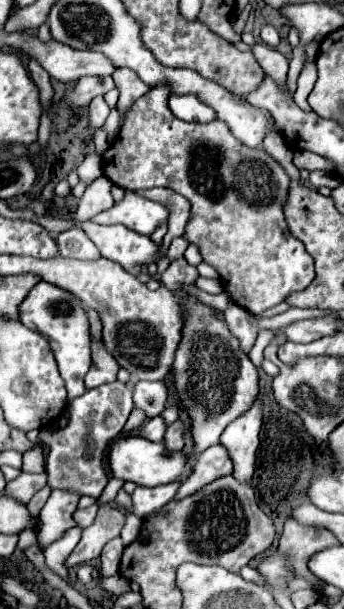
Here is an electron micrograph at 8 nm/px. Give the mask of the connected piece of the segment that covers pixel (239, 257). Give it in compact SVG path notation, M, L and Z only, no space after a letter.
M156 86L128 108L116 142L102 156L104 174L124 190L164 186L186 196L192 204L192 216L188 220L184 238L190 244L196 244L202 258L218 270L224 292L240 308L258 314L280 304L288 294L308 288L316 276L314 260L306 252L304 244L296 240L290 230L286 230L284 220L284 204L290 188L290 176L286 174L286 170L264 148L242 146L242 142L238 142L228 126L220 120L202 124L182 122L174 118L174 114L166 106L168 94L168 88Z

